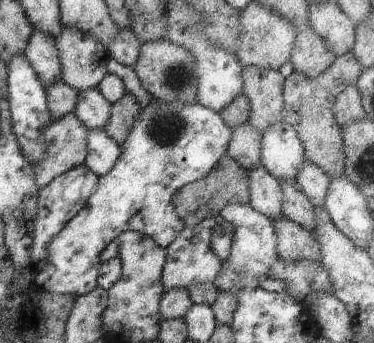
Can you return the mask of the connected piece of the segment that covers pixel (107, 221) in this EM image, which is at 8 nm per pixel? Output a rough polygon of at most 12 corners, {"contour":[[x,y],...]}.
{"contour":[[152,99],[113,169],[50,241],[35,290],[98,287],[127,230],[161,247],[176,191],[227,155],[204,105]]}

